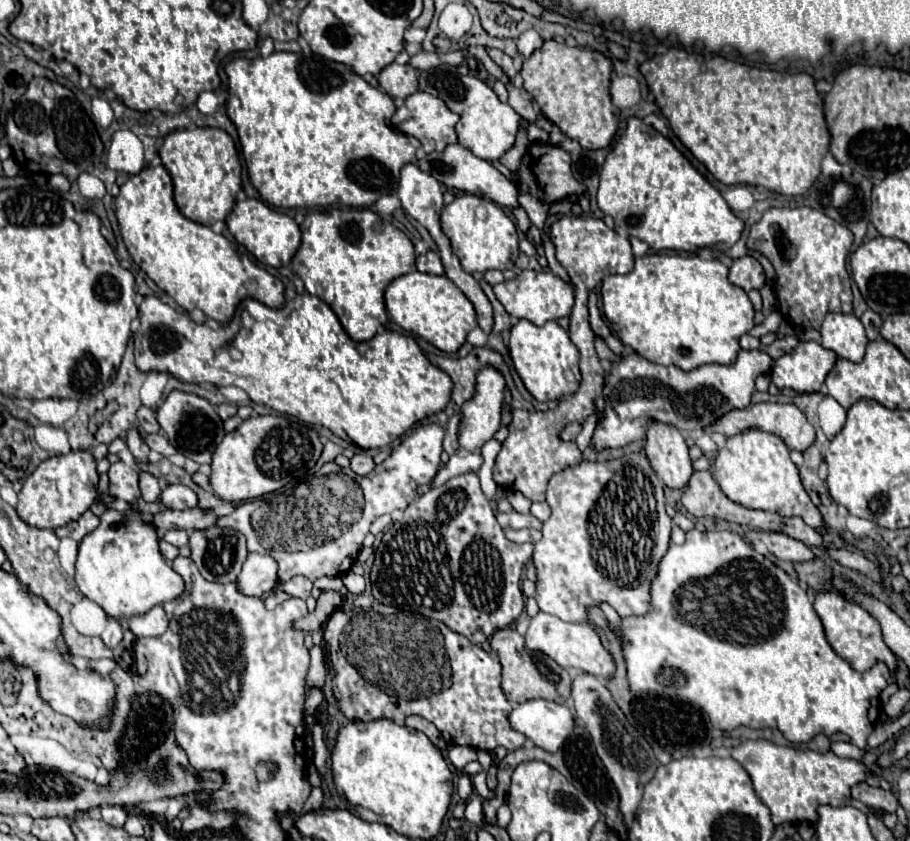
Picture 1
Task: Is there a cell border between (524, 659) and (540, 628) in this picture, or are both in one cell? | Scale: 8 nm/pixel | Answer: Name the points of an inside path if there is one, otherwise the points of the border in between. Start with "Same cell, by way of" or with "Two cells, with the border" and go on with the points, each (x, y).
Two cells, with the border (525, 636), (527, 649), (547, 654), (554, 662), (558, 663), (559, 667), (572, 672)

